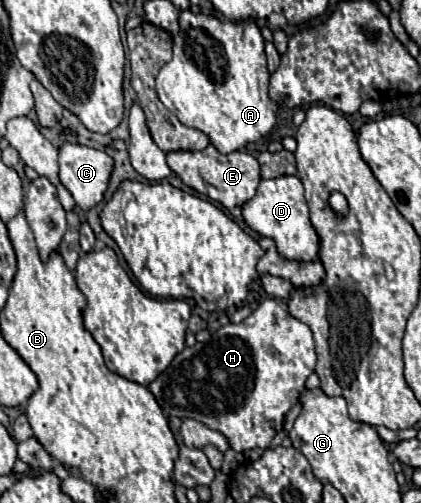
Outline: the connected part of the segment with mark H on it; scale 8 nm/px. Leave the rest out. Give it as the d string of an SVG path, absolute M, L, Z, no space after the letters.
M267 298L239 324L221 326L209 342L195 344L179 352L171 366L159 378L149 384L151 394L165 412L165 416L193 418L219 430L235 452L247 452L253 448L267 448L277 432L283 430L283 418L293 404L299 400L299 390L305 388L307 376L315 370L315 340L311 328L289 314L277 300Z

